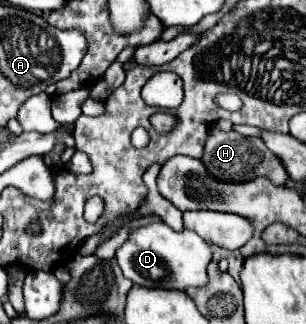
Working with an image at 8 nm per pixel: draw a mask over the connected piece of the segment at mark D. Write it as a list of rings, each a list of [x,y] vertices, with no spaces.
[[[153,222],[143,228],[131,230],[127,242],[117,250],[117,262],[123,276],[137,286],[163,288],[163,290],[187,290],[207,284],[207,266],[213,258],[209,244],[193,230],[175,232],[165,222]]]

